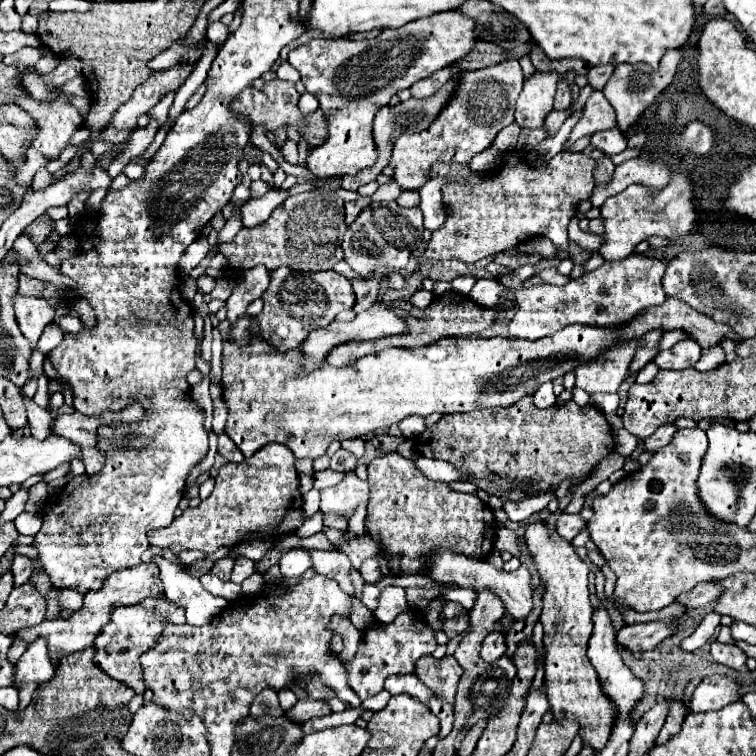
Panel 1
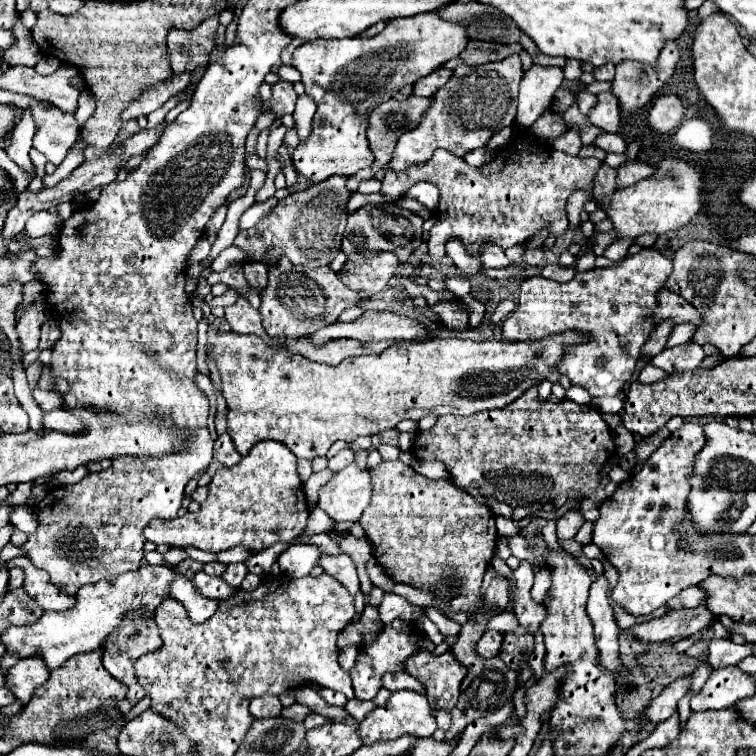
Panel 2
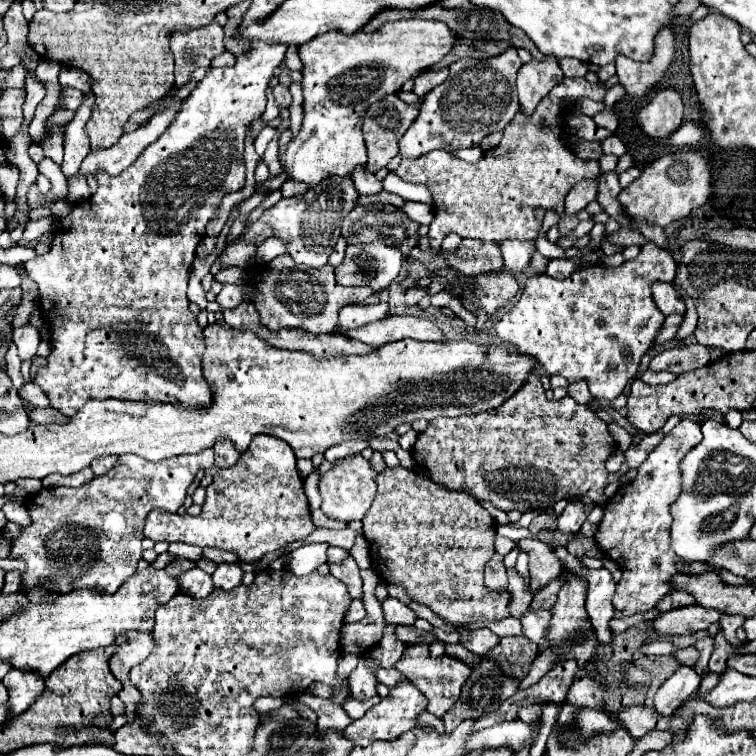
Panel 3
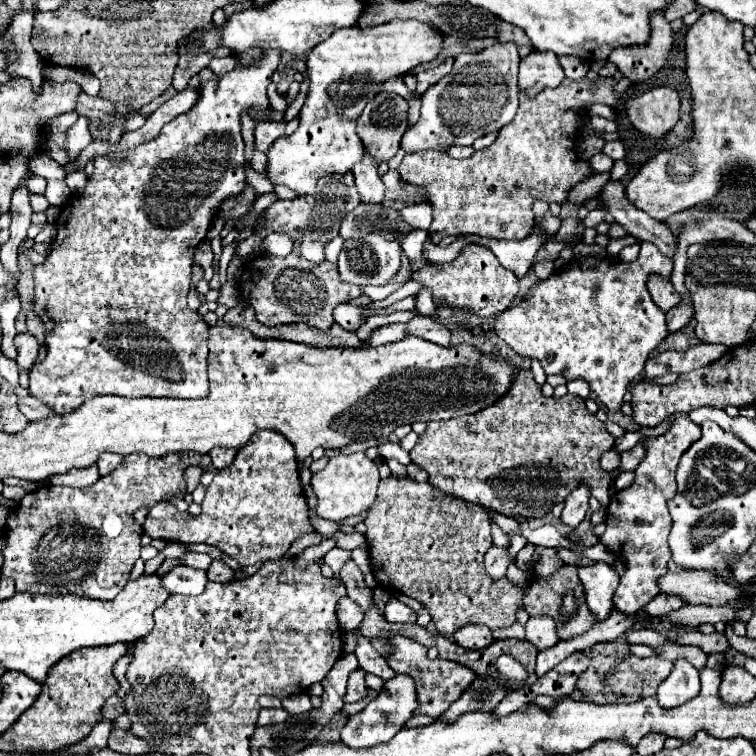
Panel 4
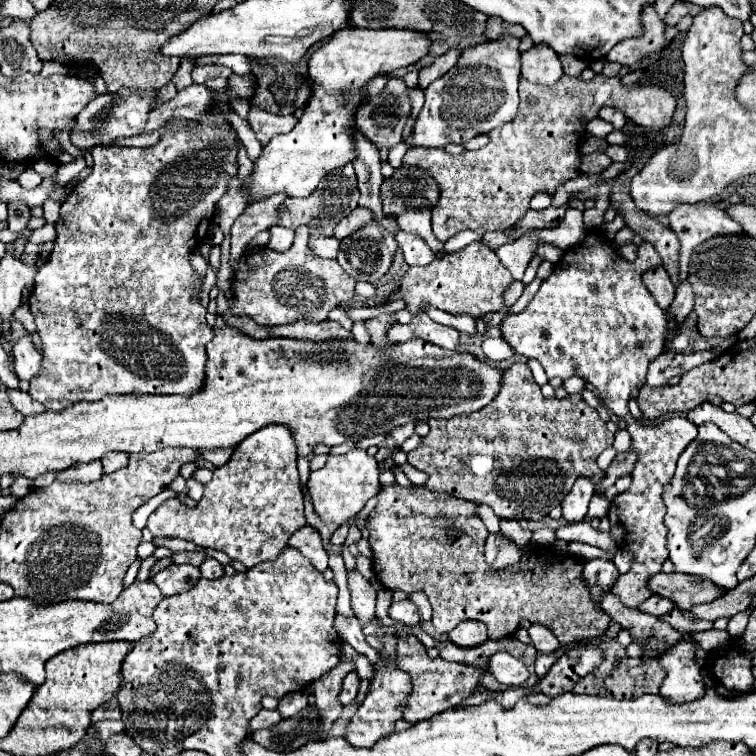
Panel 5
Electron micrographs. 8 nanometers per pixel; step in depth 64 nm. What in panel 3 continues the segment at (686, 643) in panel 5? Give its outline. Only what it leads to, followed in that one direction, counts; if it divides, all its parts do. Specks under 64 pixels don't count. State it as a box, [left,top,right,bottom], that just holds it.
[654,666,700,716]

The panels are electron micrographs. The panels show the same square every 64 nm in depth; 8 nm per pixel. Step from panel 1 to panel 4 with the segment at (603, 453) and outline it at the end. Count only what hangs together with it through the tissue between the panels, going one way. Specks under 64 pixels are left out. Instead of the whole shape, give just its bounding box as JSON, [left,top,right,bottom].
[410,368,614,518]

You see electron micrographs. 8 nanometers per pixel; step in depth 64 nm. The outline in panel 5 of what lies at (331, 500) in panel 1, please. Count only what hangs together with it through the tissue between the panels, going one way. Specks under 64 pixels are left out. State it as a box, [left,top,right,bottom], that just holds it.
[308,448,378,524]

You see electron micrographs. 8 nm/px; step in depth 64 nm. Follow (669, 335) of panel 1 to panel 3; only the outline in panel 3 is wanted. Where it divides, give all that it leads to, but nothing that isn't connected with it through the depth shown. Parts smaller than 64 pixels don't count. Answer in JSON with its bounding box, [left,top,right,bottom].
[676,288,696,340]

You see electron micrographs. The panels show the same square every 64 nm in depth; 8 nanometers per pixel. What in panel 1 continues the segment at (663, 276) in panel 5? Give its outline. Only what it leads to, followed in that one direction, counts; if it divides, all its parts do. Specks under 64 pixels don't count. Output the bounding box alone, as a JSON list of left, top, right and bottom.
[222,296,736,460]

